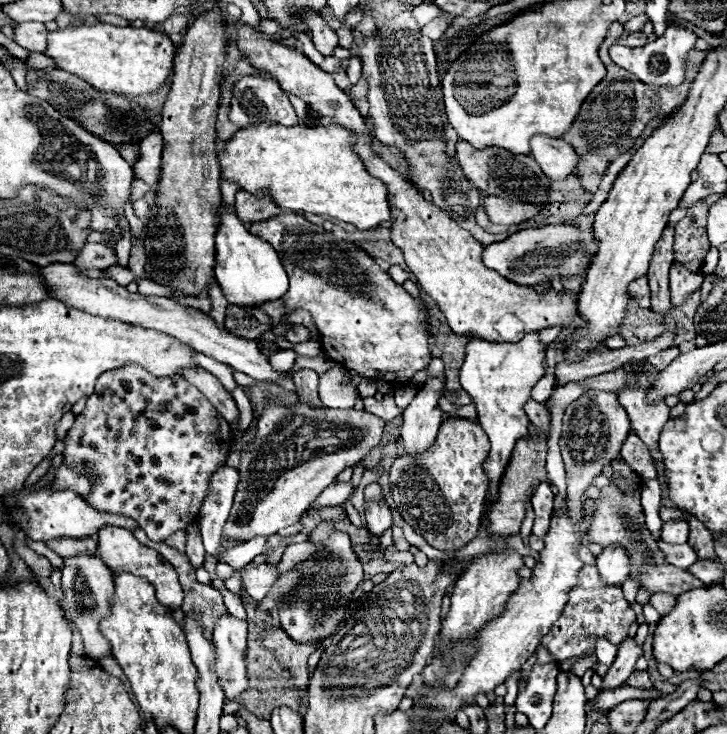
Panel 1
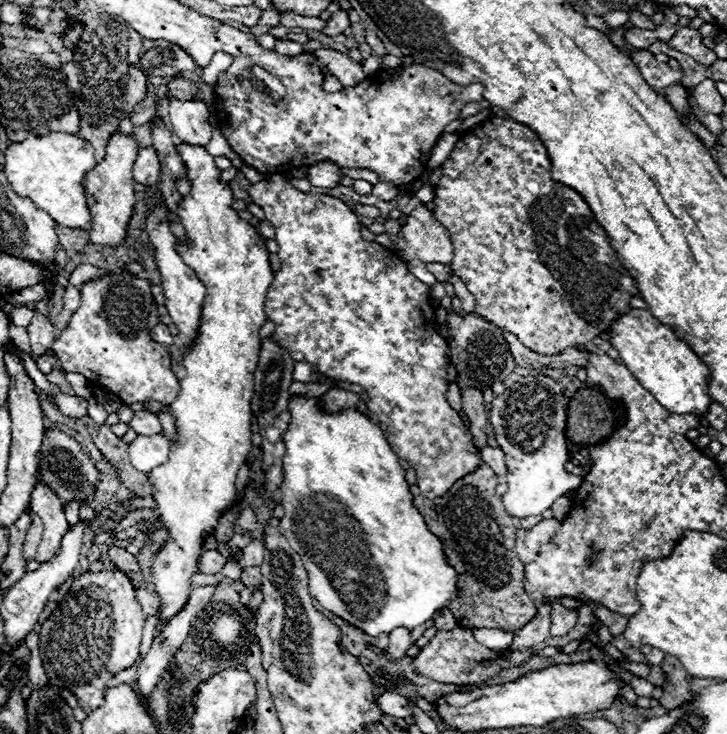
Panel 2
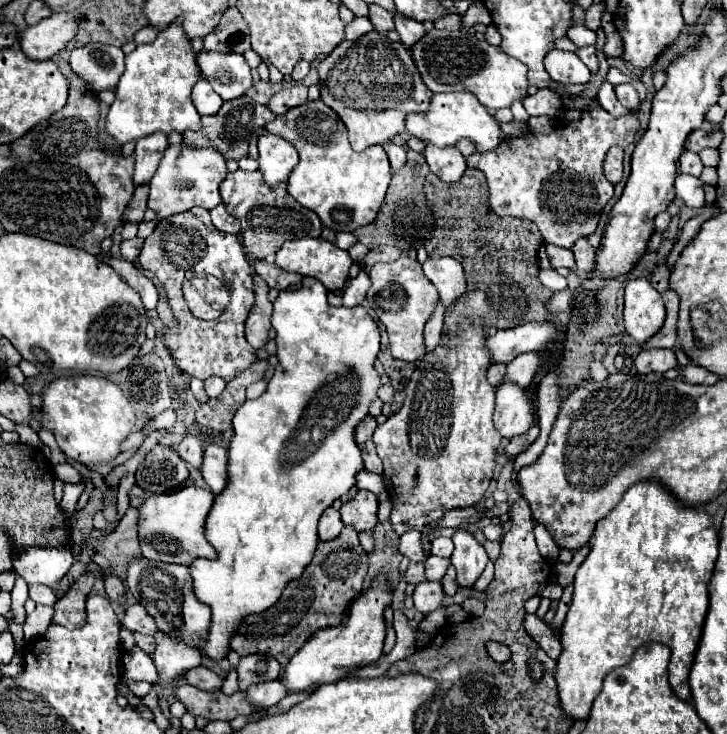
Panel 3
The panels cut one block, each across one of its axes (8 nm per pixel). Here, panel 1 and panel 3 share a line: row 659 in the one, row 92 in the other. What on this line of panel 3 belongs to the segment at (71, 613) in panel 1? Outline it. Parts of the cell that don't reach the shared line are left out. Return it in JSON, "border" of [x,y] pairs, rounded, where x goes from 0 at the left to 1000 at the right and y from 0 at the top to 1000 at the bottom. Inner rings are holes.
{"border":[[[121,60],[96,71],[99,98],[118,112],[121,123],[138,128],[154,123],[171,98],[171,71],[149,60]]]}

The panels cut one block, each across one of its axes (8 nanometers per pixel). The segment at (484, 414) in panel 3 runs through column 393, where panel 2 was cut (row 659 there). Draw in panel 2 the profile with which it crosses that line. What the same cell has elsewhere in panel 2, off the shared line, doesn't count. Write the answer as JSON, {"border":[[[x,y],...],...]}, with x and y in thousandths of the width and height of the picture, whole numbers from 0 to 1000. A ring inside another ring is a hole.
{"border":[[[630,853],[619,861],[600,861],[600,866],[591,872],[591,877],[586,877],[578,886],[578,891],[569,896],[569,910],[578,918],[583,918],[600,929],[652,932],[652,929],[666,929],[671,924],[680,924],[691,913],[724,902],[729,894],[732,894],[732,886],[718,886],[718,888],[707,888],[702,899],[693,899],[693,888],[677,888],[677,886],[660,880],[652,872],[649,858]]]}

